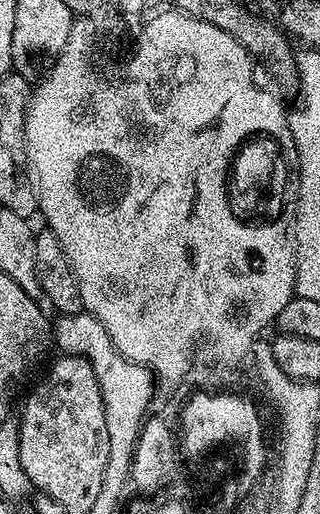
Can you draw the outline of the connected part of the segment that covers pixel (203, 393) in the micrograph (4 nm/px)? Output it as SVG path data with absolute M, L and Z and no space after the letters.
M158 16L158 20L154 20L154 24L150 24L150 28L146 28L148 35L142 37L142 45L138 47L138 56L134 56L134 60L130 60L130 64L126 64L126 68L122 68L122 72L118 72L118 76L114 76L114 80L94 80L94 72L90 72L90 68L86 65L86 47L84 46L84 26L81 22L75 19L72 30L68 34L68 42L64 42L64 50L54 61L50 71L45 76L41 77L33 85L32 91L28 97L26 105L26 115L21 121L22 136L26 139L26 160L30 163L30 172L34 175L34 188L38 198L38 212L40 216L46 219L48 227L54 231L54 236L58 239L61 255L65 256L70 261L74 277L78 283L80 290L80 298L82 299L82 307L89 315L97 318L101 324L101 328L106 331L107 338L114 344L114 349L119 352L125 360L131 360L132 363L138 363L142 367L149 368L153 373L156 373L156 389L153 398L150 400L150 406L147 409L147 417L143 421L142 429L138 433L138 442L134 450L134 458L131 464L131 481L135 486L142 490L144 494L149 494L156 488L157 485L165 483L165 481L175 477L177 472L186 463L195 461L193 454L188 452L188 440L191 433L199 433L204 429L204 426L210 426L210 416L208 416L208 400L216 400L216 398L239 398L241 393L262 394L266 398L274 401L274 404L283 405L286 402L286 379L288 376L280 369L276 361L273 360L272 348L270 340L265 337L268 328L273 327L274 321L277 321L280 310L284 310L284 306L288 306L288 302L294 299L296 293L294 290L294 262L293 250L289 242L288 221L292 218L294 211L292 210L292 202L295 198L294 180L296 179L292 174L292 158L296 154L294 148L290 148L292 143L292 134L290 133L290 123L284 112L279 111L279 105L271 95L263 94L258 88L254 88L254 84L250 81L250 67L247 63L246 56L243 56L239 43L230 40L229 36L218 32L216 28L210 28L209 25L198 24L198 20L186 20L186 16Z

